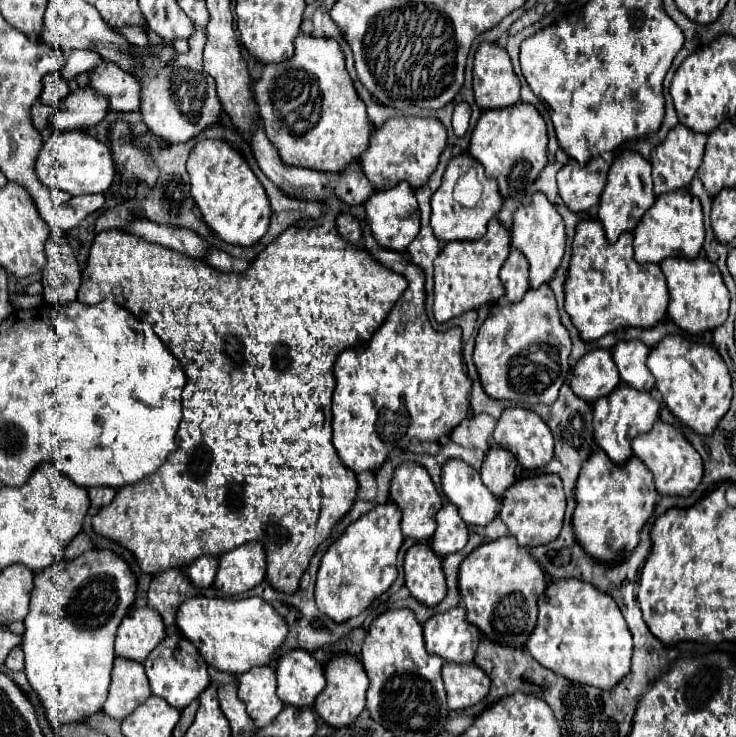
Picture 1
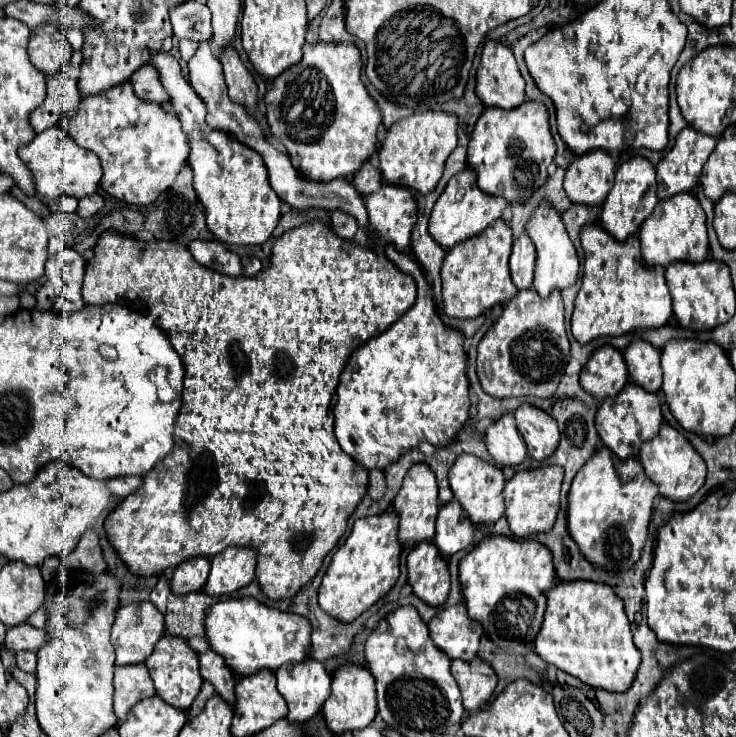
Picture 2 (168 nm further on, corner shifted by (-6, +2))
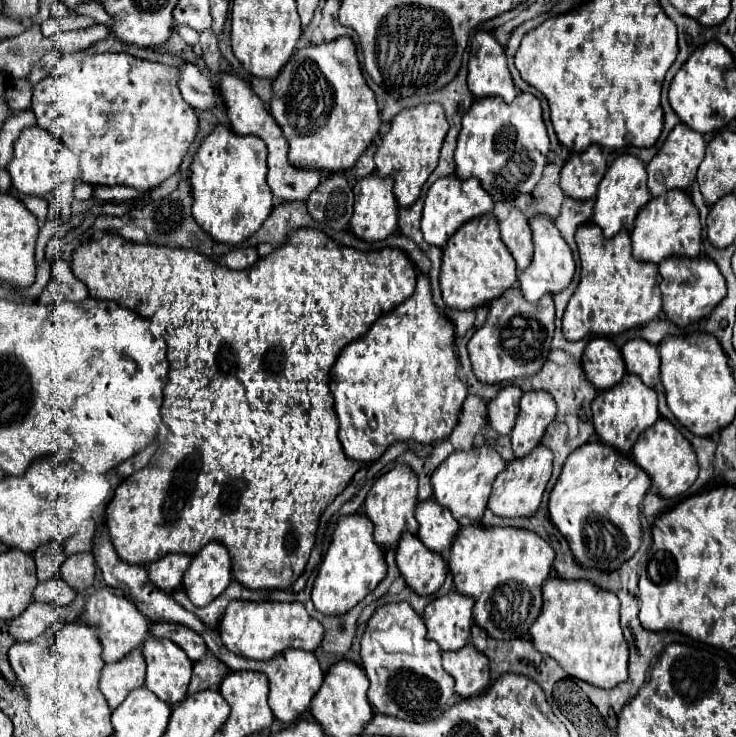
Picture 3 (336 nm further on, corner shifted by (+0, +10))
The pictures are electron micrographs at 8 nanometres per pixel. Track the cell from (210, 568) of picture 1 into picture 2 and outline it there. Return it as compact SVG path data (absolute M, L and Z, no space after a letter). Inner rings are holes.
M203 556L185 560L183 564L179 564L173 570L173 576L171 576L171 592L175 592L175 594L199 592L201 586L205 584L207 576L209 576L209 568L211 568L211 564Z

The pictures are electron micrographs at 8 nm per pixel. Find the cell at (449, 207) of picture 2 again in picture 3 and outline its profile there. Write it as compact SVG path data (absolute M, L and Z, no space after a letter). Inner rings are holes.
M445 176L437 182L431 184L431 188L427 190L427 198L425 198L425 206L423 206L423 218L421 218L421 232L427 244L437 246L437 248L445 248L447 240L453 236L453 232L457 228L461 228L465 222L483 216L483 214L491 214L493 212L493 198L481 188L479 180L469 178L469 180L461 180L459 176Z

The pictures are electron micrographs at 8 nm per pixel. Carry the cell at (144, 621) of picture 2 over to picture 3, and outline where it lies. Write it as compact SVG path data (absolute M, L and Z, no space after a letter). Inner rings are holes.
M107 588L95 592L89 598L89 602L85 604L85 612L81 614L79 620L87 622L91 626L99 626L99 638L101 638L101 644L103 644L103 660L105 662L121 660L131 650L139 648L149 634L149 622L139 612L139 608L127 596L119 596L119 594L115 594Z

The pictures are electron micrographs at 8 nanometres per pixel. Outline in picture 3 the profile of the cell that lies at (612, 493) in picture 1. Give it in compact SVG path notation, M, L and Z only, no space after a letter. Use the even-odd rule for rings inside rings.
M603 442L577 448L565 462L549 498L549 518L569 542L577 562L585 568L613 572L627 562L641 544L641 502L651 488L643 468Z

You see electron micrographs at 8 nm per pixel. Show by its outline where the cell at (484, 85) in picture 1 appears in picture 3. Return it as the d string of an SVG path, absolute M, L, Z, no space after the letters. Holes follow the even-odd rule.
M479 30L471 40L467 84L477 98L501 96L505 102L511 102L519 94L507 68L505 50L491 32Z

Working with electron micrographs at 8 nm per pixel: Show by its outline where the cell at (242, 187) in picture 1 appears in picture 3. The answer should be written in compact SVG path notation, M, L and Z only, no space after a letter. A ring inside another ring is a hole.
M219 126L209 132L197 146L197 154L191 160L191 192L193 192L193 218L211 234L217 242L239 244L255 234L273 208L273 194L267 186L267 148L257 136L237 136L231 128Z

